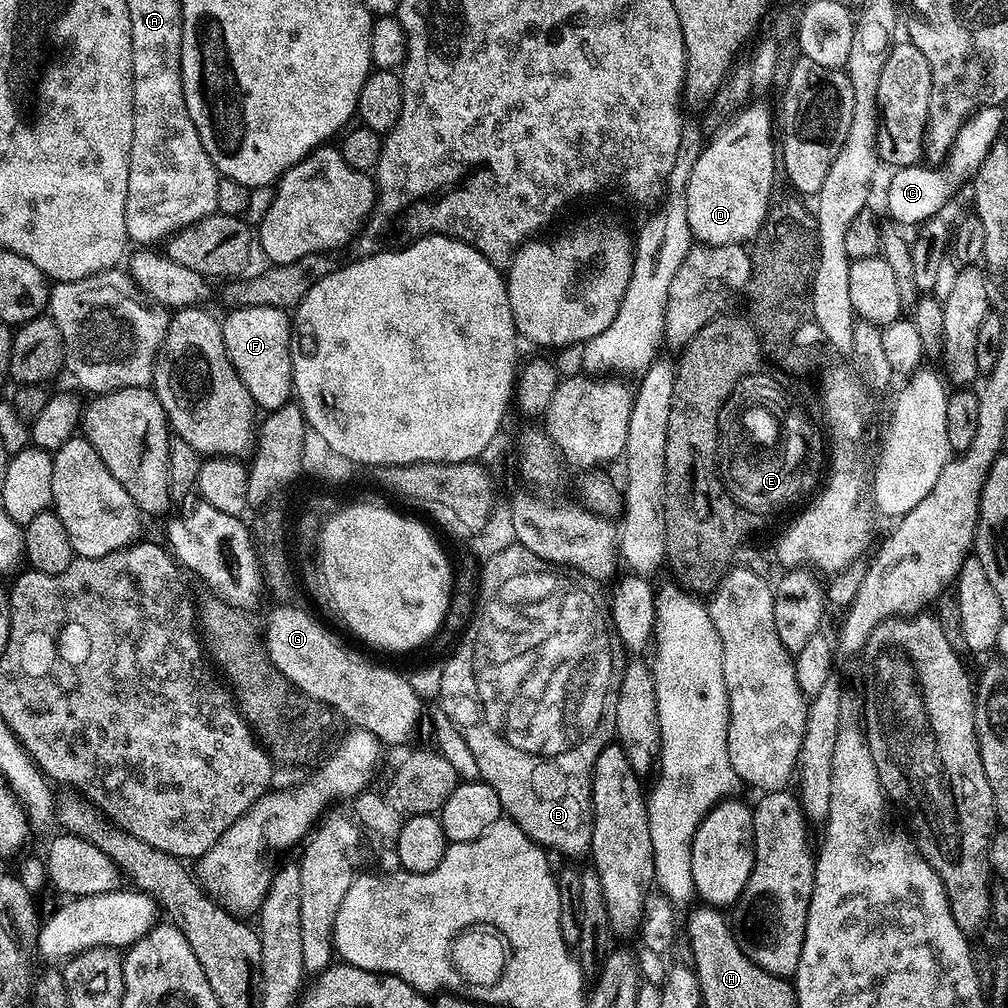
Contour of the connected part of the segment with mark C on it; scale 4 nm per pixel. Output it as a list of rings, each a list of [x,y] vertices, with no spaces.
[[[991,104],[988,108],[977,108],[963,126],[958,130],[956,140],[952,144],[952,151],[948,154],[946,169],[940,166],[913,166],[911,168],[897,168],[888,180],[888,193],[884,200],[888,203],[888,212],[900,224],[919,226],[934,214],[945,211],[949,207],[948,199],[952,196],[956,184],[964,179],[975,176],[983,159],[994,144],[1001,139],[1000,127],[1004,124],[1005,109],[998,104]]]

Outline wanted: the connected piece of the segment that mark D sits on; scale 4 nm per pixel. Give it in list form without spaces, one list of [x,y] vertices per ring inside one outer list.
[[[755,104],[744,108],[731,123],[724,125],[709,139],[697,160],[691,165],[686,176],[686,186],[684,185],[683,200],[693,241],[714,246],[742,245],[744,237],[752,236],[760,218],[768,212],[774,194],[774,170],[776,168],[777,171],[778,168],[778,160],[777,157],[775,160],[774,154],[776,155],[776,144],[773,119],[771,122],[769,112]]]

